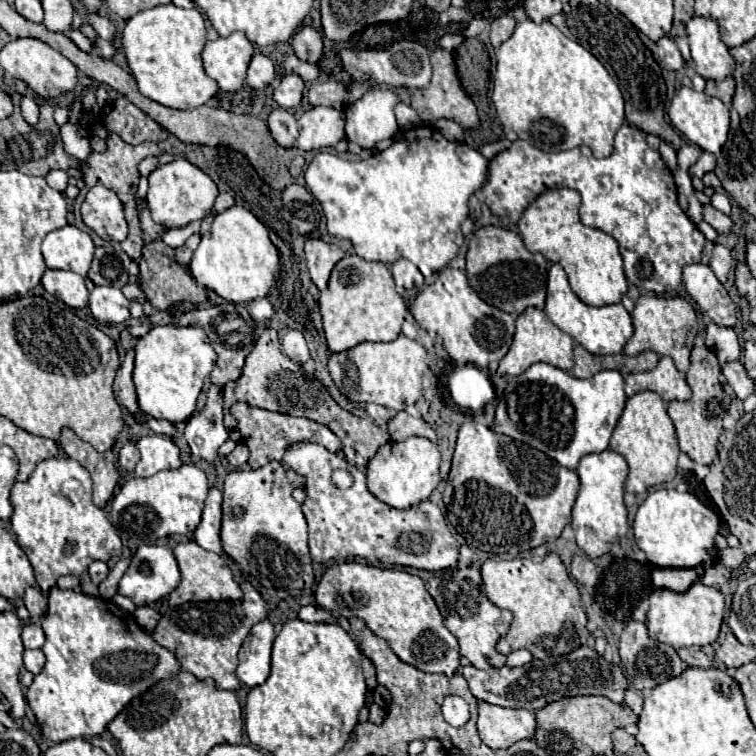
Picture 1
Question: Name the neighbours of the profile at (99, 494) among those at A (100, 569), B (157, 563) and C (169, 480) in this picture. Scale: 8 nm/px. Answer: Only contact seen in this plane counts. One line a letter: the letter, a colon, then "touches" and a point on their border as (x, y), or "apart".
A: apart
B: apart
C: touches (113, 495)

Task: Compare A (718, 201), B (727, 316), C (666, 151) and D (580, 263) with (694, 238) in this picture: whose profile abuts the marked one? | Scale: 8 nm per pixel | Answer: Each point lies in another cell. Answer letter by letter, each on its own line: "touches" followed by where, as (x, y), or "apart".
A: apart
B: touches (682, 269)
C: touches (664, 161)
D: touches (582, 223)

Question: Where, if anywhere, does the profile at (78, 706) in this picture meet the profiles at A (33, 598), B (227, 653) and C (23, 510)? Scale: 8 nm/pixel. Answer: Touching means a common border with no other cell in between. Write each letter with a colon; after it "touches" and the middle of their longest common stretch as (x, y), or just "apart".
A: touches (46, 609)
B: touches (166, 648)
C: touches (90, 595)

